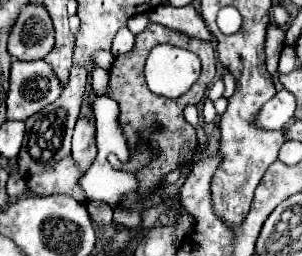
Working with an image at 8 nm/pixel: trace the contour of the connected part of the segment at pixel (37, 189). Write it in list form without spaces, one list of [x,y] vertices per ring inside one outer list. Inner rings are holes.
[[[67,156],[61,162],[57,162],[53,168],[49,168],[47,172],[31,176],[27,180],[27,184],[29,184],[29,190],[33,194],[39,194],[39,196],[69,194],[75,200],[83,202],[85,200],[85,192],[77,184],[79,178],[81,178],[81,172],[73,164],[73,158]]]

